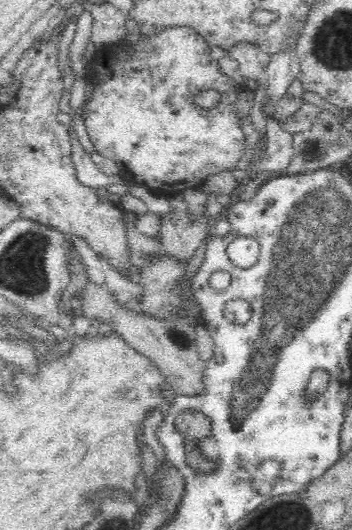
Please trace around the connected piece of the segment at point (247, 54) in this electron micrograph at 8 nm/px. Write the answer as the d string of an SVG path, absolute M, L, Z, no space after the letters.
M239 42L227 53L238 61L239 78L260 81L265 78L265 69L270 61L270 54L249 42Z

